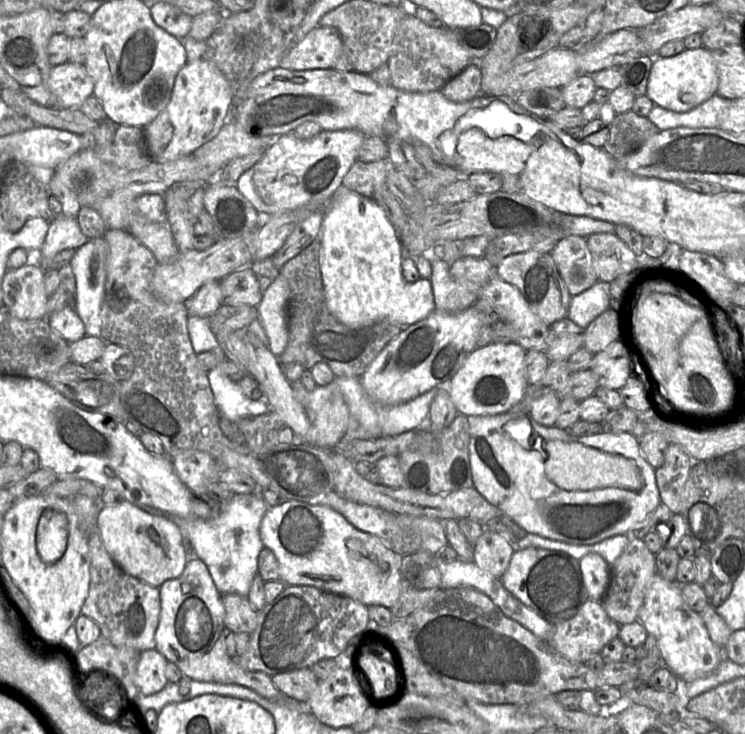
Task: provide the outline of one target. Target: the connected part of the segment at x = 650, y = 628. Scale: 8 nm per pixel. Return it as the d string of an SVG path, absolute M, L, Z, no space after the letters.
M656 573L647 585L638 620L648 635L657 640L662 664L684 683L688 683L714 672L725 657L724 648L711 640L700 614L691 610L685 602L680 586Z

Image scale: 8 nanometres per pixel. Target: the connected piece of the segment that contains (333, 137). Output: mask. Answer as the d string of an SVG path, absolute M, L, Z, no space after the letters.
M322 130L307 140L293 134L278 136L262 158L240 176L235 186L263 218L307 204L325 203L342 186L345 175L358 160L364 139L365 135L357 130Z

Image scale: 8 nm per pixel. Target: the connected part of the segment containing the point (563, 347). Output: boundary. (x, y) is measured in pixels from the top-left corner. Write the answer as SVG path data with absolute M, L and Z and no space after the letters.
M568 318L556 321L549 327L548 349L545 354L550 362L567 361L572 354L583 347L584 329Z

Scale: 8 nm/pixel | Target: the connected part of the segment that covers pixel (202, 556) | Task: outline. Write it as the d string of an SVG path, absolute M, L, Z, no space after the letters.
M252 494L234 495L229 502L221 504L218 514L212 519L167 516L182 533L188 534L193 555L205 563L217 590L222 595L236 593L247 597L252 581L258 574L258 556L264 547L259 529L269 507L263 498Z

